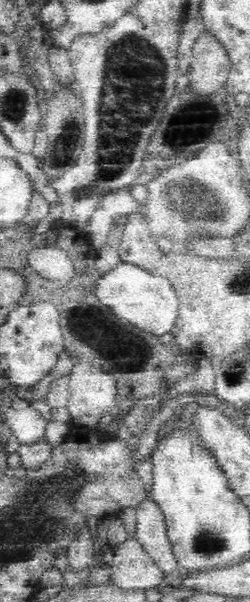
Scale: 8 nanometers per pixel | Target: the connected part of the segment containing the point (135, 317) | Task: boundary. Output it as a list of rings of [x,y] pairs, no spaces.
[[[120,262],[114,269],[102,274],[96,280],[96,297],[99,303],[110,307],[116,317],[152,335],[164,335],[174,327],[179,304],[170,281],[136,267],[132,262]]]

